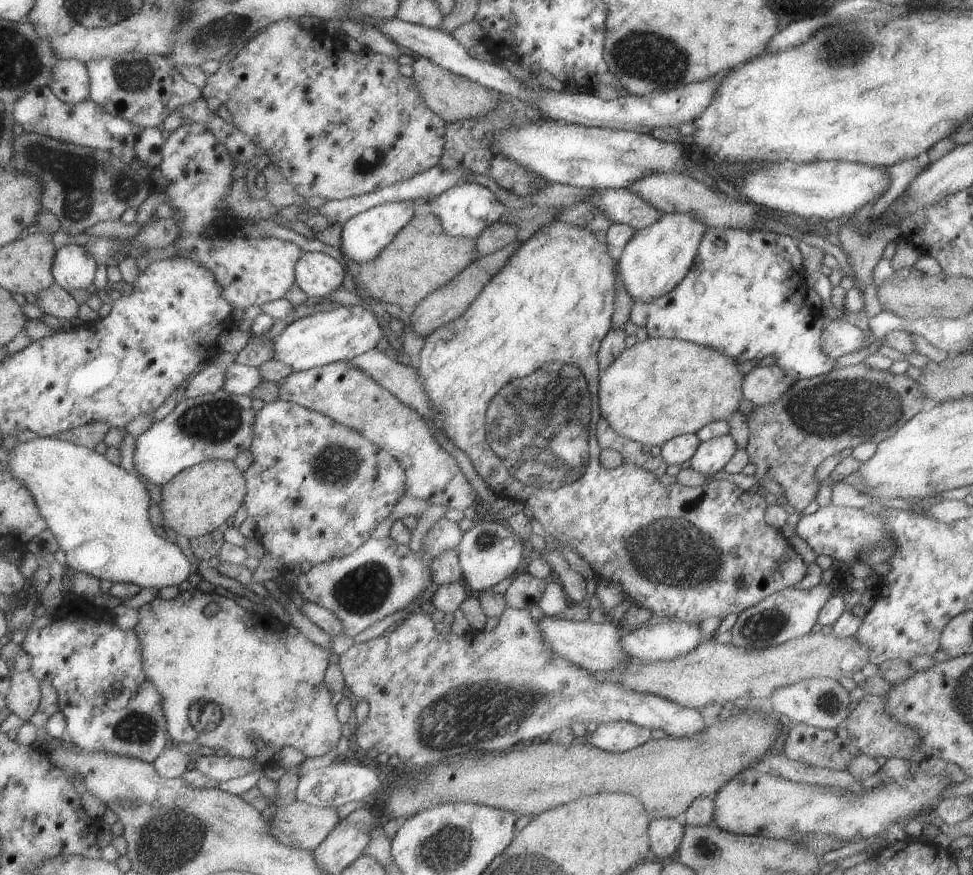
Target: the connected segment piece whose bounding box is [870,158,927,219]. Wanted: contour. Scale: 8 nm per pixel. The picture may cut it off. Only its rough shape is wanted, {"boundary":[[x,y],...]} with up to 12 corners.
{"boundary":[[918,158],[886,167],[890,185],[871,206],[874,219],[927,164]]}

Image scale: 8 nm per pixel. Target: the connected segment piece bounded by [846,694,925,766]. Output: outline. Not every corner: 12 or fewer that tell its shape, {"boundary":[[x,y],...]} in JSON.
{"boundary":[[864,695],[846,719],[861,754],[922,766],[916,731]]}

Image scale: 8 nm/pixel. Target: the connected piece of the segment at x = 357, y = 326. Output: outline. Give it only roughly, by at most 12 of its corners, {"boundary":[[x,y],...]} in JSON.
{"boundary":[[344,305],[301,317],[272,340],[293,371],[375,349],[371,311]]}

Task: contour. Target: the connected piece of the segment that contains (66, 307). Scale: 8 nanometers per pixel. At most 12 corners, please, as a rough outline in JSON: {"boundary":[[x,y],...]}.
{"boundary":[[58,284],[40,290],[43,314],[75,318],[79,303]]}

